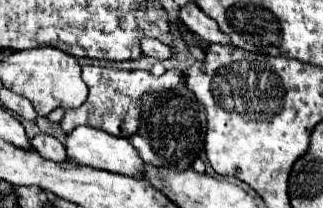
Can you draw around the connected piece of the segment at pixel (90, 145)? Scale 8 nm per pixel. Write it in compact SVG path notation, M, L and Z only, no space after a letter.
M76 127L72 133L66 135L66 151L68 151L68 159L76 165L104 169L110 173L122 173L136 179L146 179L146 169L144 169L146 163L142 161L140 153L130 145L130 141L124 137L114 137L102 129Z

